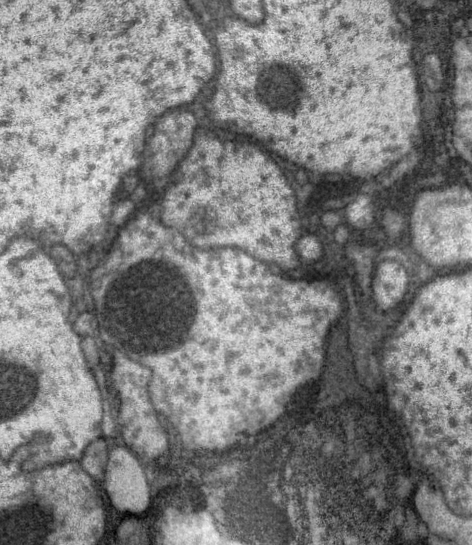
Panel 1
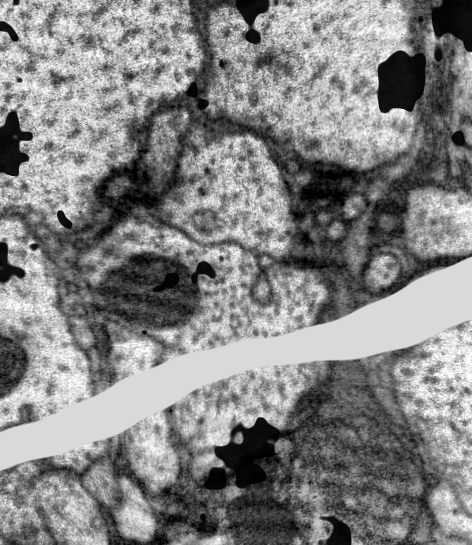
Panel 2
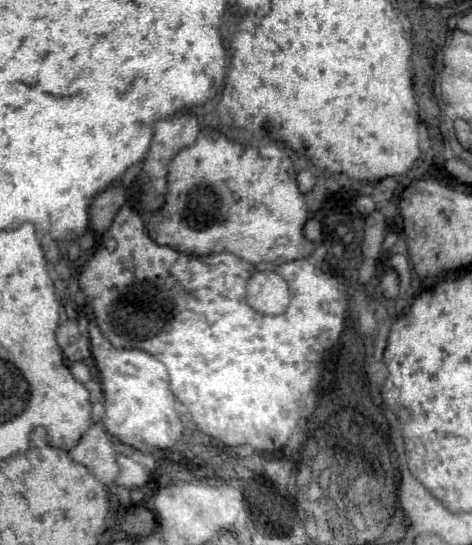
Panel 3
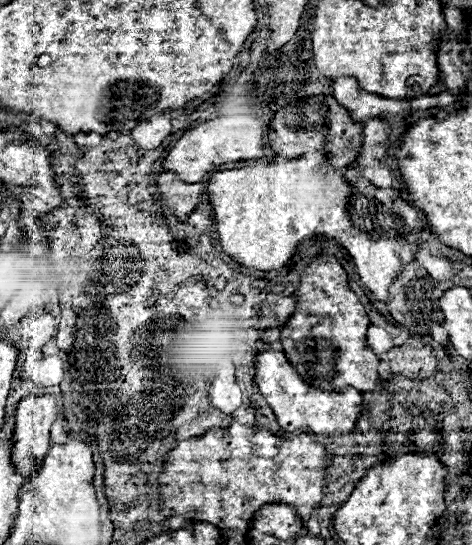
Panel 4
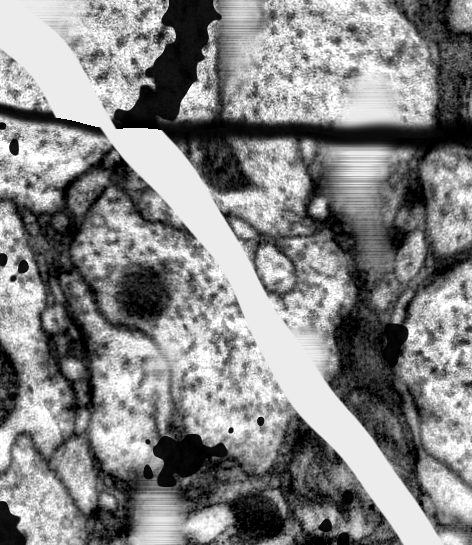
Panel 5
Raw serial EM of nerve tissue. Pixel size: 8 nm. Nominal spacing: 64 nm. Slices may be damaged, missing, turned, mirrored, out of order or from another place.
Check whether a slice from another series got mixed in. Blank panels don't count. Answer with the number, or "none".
4

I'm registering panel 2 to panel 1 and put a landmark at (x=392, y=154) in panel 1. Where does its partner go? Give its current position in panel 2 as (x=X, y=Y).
(x=389, y=143)

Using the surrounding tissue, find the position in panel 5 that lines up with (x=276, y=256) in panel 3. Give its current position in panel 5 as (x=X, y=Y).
(x=283, y=231)

